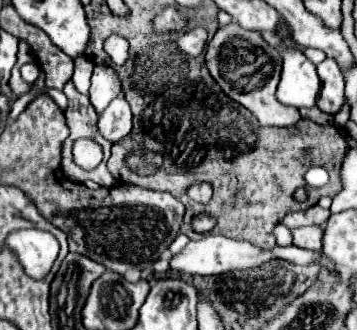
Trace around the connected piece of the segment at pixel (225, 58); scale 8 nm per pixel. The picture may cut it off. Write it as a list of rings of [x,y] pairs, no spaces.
[[[238,22],[218,28],[206,46],[206,66],[224,94],[248,108],[262,126],[290,126],[300,120],[300,112],[294,110],[294,106],[286,106],[276,100],[282,58],[280,52],[272,48],[258,32],[244,30]]]

